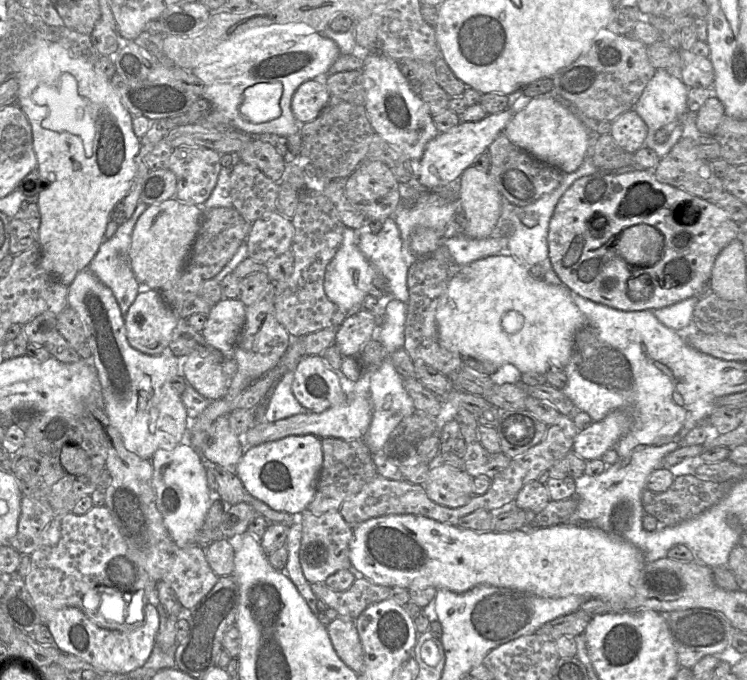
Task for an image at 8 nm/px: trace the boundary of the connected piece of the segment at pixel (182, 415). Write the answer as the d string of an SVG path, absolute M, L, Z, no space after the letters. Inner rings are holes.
M88 268L79 272L68 287L68 306L78 314L82 323L86 345L92 354L93 368L101 384L105 411L126 448L141 458L150 460L157 449L173 448L185 441L190 419L181 396L172 387L175 376L186 379L182 370L185 358L176 357L169 347L158 355L148 355L134 349L128 342L124 318L112 291Z

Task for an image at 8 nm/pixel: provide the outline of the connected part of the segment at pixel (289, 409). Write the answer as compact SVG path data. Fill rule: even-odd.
M294 371L286 372L275 384L265 406L261 407L261 418L273 423L291 416L309 412L295 398L292 391Z

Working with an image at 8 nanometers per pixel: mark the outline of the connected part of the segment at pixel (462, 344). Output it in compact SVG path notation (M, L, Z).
M493 255L460 266L449 279L436 313L441 345L463 358L473 358L501 366L511 364L521 373L547 374L564 369L574 346L577 332L585 318L563 285L549 284L531 276L529 267L512 255Z

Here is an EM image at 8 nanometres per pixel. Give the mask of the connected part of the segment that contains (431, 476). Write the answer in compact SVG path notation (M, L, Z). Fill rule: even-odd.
M434 466L430 469L424 487L428 497L435 503L458 508L472 498L474 478L463 469L451 466Z

